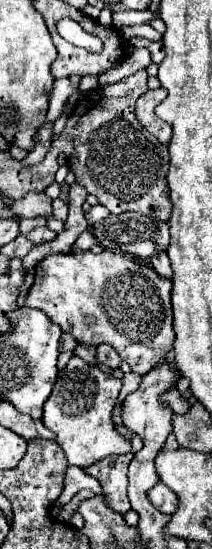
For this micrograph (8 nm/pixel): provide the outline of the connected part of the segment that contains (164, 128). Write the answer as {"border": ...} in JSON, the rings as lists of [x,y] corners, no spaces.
{"border":[[[157,88],[157,90],[147,90],[135,106],[135,114],[137,120],[153,134],[159,138],[159,142],[167,144],[171,140],[171,126],[167,122],[163,122],[157,114],[155,114],[155,106],[167,96],[165,88]]]}

